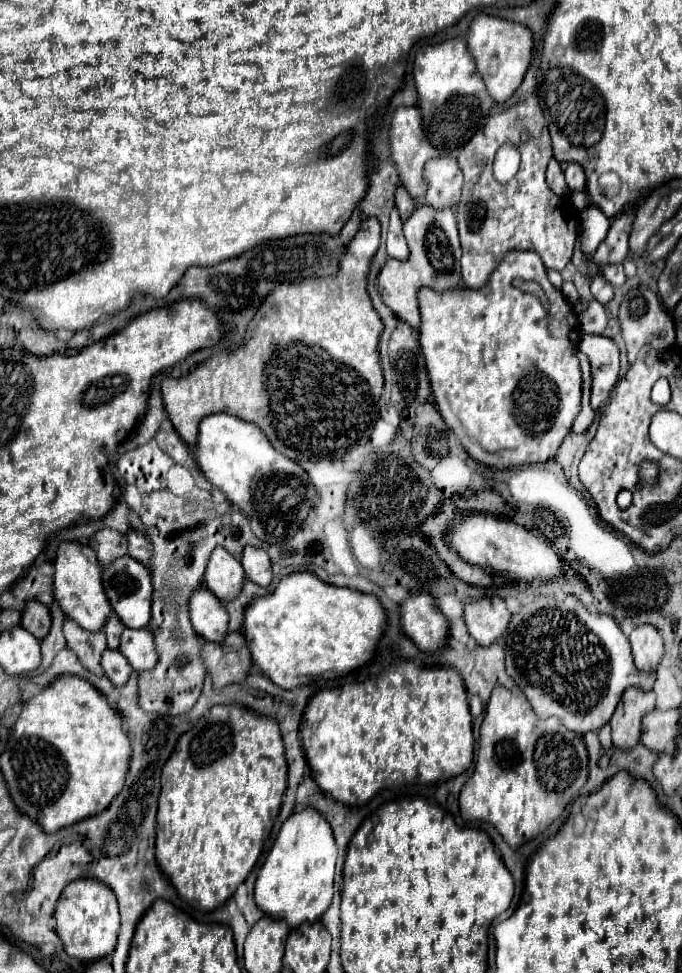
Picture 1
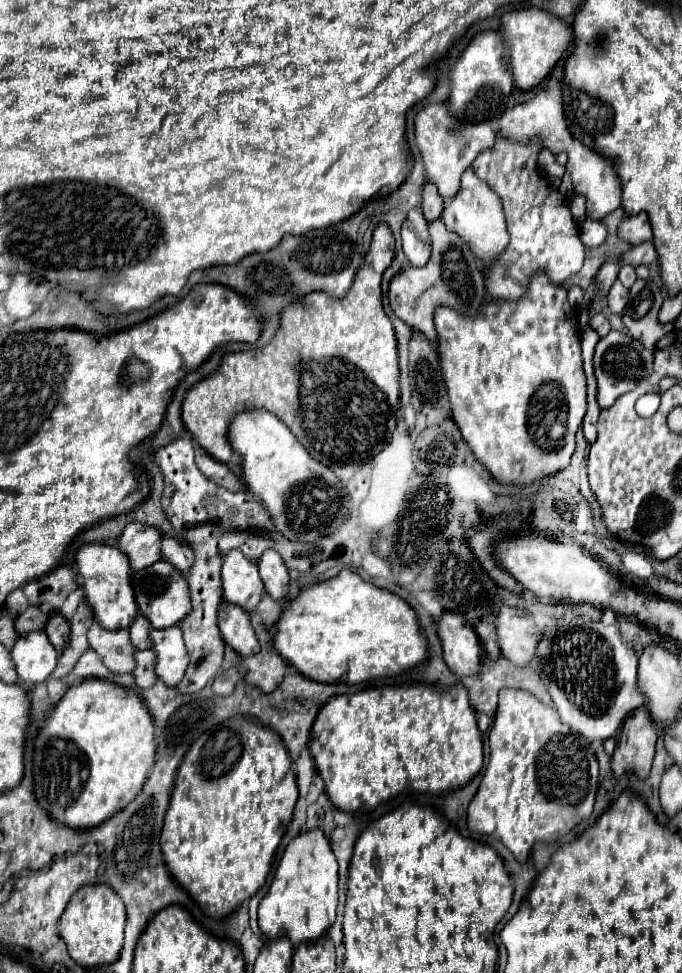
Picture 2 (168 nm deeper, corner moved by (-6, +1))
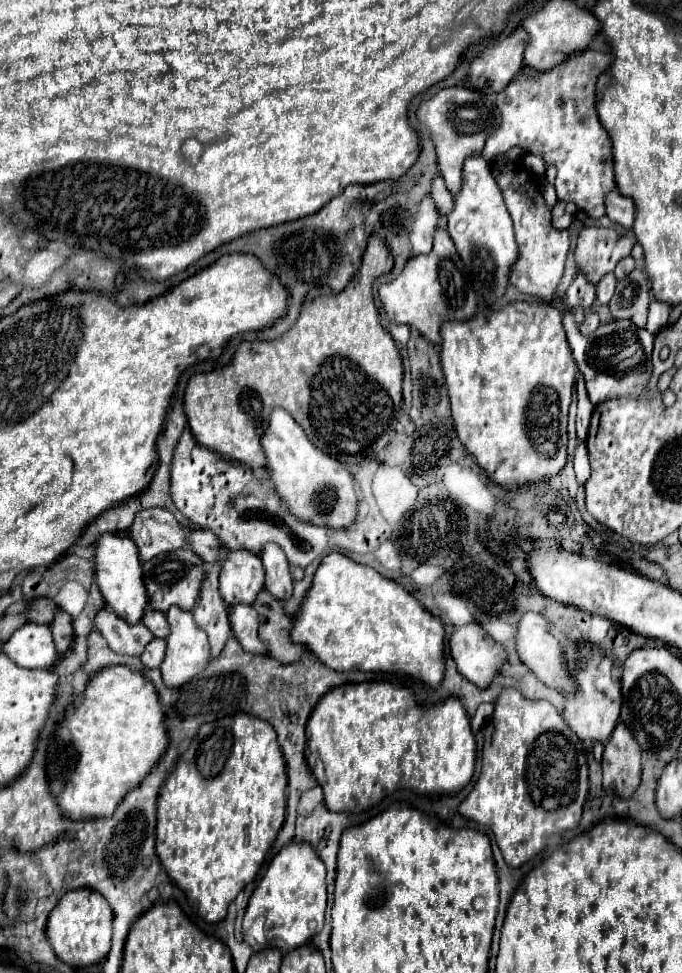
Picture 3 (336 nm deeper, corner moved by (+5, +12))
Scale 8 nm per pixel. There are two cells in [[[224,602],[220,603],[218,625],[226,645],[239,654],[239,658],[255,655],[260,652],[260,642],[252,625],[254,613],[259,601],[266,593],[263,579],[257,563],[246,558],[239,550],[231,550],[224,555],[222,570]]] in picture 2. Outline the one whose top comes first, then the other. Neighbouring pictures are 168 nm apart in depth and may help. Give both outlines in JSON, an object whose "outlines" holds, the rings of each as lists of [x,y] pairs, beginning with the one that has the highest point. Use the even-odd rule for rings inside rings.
{"outlines":[[[[231,550],[227,555],[224,555],[221,576],[224,601],[235,604],[250,614],[254,613],[263,594],[266,593],[257,563],[247,559],[241,551]]],[[[227,601],[220,603],[218,625],[226,645],[239,654],[239,658],[260,652],[260,642],[256,636],[252,615]]]]}

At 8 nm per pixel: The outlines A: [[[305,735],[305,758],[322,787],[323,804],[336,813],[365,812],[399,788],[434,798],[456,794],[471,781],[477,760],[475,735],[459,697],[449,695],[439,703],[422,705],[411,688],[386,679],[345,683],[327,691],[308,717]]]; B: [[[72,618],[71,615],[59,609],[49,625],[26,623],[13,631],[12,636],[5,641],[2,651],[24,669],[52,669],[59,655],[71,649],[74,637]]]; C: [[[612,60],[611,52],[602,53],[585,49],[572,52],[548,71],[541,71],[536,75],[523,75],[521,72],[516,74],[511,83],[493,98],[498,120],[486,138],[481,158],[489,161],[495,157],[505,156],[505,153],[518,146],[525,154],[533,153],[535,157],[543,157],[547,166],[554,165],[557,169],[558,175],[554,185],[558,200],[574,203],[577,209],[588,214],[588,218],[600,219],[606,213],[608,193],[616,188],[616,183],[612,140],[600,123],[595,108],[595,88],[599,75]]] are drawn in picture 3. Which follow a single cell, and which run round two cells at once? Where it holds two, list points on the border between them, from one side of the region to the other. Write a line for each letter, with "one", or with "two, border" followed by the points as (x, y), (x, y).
A: one
B: two, border (49, 625), (53, 645), (59, 654)
C: one

